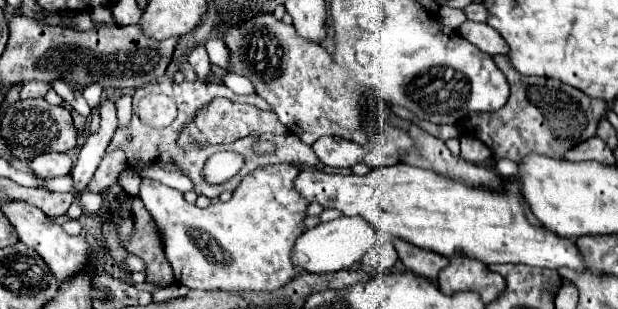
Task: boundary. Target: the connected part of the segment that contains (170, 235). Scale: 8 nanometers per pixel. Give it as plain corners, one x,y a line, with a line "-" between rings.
265,165
249,173
239,187
235,189
229,201
217,201
205,209
189,205
183,199
183,193
169,189
155,179
141,179
139,199
145,209
157,221
157,227
165,241
165,255
173,267
173,273
181,285
189,289
233,289
233,291
273,291
291,281
301,273
299,267
291,263
291,247
295,239
305,231
301,219
305,217
307,203
295,191
293,179
297,177
299,167
295,165

